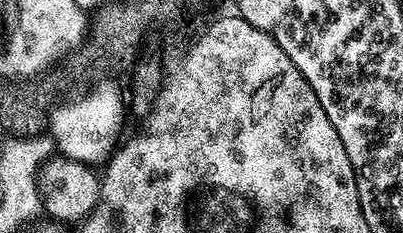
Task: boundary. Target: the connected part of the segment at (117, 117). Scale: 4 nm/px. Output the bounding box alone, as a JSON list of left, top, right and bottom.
[47,80,127,166]

